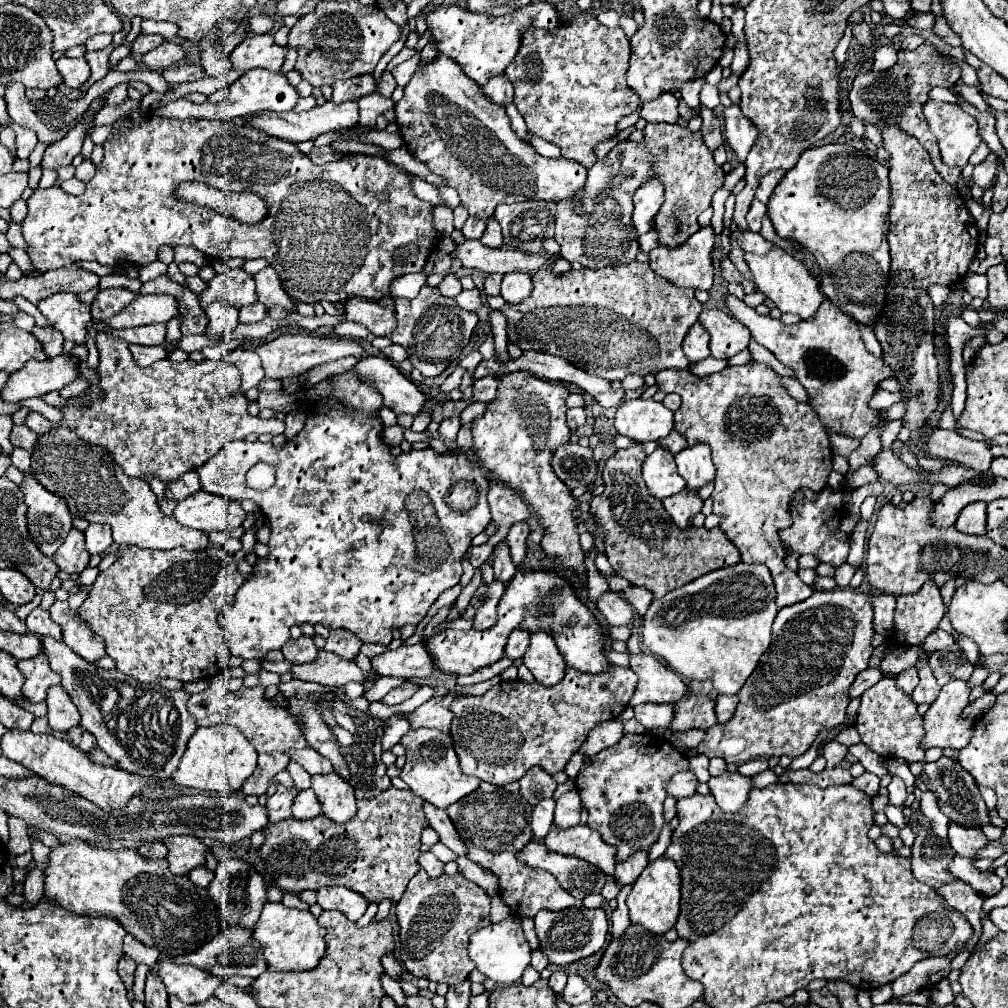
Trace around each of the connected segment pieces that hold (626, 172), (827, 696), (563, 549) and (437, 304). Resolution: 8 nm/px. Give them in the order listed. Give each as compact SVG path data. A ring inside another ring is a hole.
M647 124L645 144L619 142L603 160L589 168L583 192L557 204L555 240L561 244L561 256L569 262L581 262L585 268L605 268L631 264L639 252L639 234L631 224L631 196L651 174L659 176L665 186L665 202L657 214L661 244L679 246L699 230L697 216L711 206L713 194L723 184L723 170L715 164L713 154L701 140L701 132L691 134L679 124Z
M839 588L833 592L817 590L807 600L781 608L773 622L773 640L767 652L761 656L755 672L739 690L739 706L735 716L727 724L715 724L707 730L703 742L697 746L707 758L723 758L729 762L747 762L753 758L789 756L803 754L817 738L819 730L837 726L845 720L845 708L849 704L849 686L855 676L867 668L871 658L871 636L873 636L873 610L869 594ZM839 610L849 610L853 618L839 618Z
M529 372L503 374L497 382L497 398L487 402L485 414L475 418L471 426L475 458L485 472L495 474L493 478L499 484L511 486L519 492L531 506L533 514L537 514L537 520L545 530L541 548L547 556L561 562L565 568L577 570L585 578L585 552L579 544L575 516L579 510L579 500L551 470L551 452L567 444L571 438L571 430L565 420L567 396L571 392L559 382L541 380Z
M423 286L419 296L413 300L397 298L395 300L395 318L397 328L391 334L391 340L395 344L405 346L409 352L411 364L423 374L423 376L437 376L441 374L449 362L455 362L469 342L473 328L477 326L477 314L467 312L457 306L453 298L445 298L439 294L437 288ZM399 334L399 338L397 338Z

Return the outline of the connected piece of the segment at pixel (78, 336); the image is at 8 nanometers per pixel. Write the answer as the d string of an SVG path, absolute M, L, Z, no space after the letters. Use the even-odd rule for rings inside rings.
M53 294L37 304L43 316L53 328L57 328L65 340L85 344L87 324L91 322L91 306L77 300L75 294Z

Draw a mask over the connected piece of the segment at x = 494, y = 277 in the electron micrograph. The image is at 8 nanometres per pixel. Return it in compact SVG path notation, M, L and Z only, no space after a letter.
M489 274L485 280L485 292L487 296L499 296L499 286L501 286L501 278L499 274Z

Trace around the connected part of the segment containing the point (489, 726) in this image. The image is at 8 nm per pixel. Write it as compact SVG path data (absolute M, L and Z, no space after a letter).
M567 666L565 678L555 686L513 680L499 682L485 696L461 696L451 704L451 710L455 712L455 720L451 722L451 736L455 742L455 752L461 760L461 770L495 786L521 780L523 774L527 774L527 770L533 766L540 766L551 775L563 771L569 758L583 746L595 726L621 716L621 712L629 706L635 684L637 676L631 672L631 668L611 666L609 672L603 674L585 674Z

